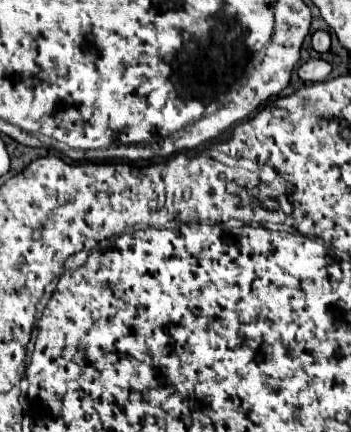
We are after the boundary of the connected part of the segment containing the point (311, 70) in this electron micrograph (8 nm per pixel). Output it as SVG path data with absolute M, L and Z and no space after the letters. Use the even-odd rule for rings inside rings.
M309 60L305 64L299 66L297 76L303 82L323 82L331 72L331 64L327 64L325 60Z

